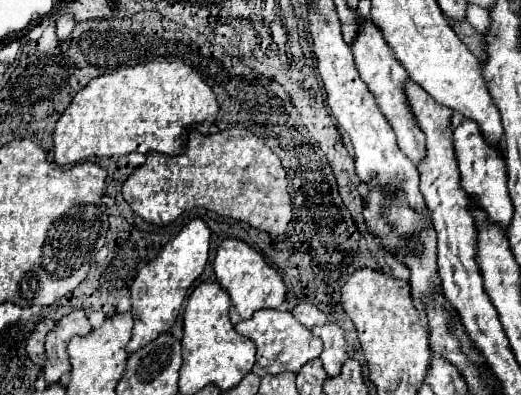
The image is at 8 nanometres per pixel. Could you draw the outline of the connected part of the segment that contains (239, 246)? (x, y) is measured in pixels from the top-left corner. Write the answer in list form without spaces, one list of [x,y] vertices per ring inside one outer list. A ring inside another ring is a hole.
[[[229,238],[223,240],[217,248],[215,260],[213,260],[213,272],[217,278],[217,284],[229,294],[231,308],[229,308],[229,320],[233,324],[247,320],[253,316],[253,312],[263,308],[279,308],[285,302],[287,288],[283,284],[283,278],[277,274],[275,268],[267,266],[261,254],[257,254],[253,248],[249,248],[245,242]]]

